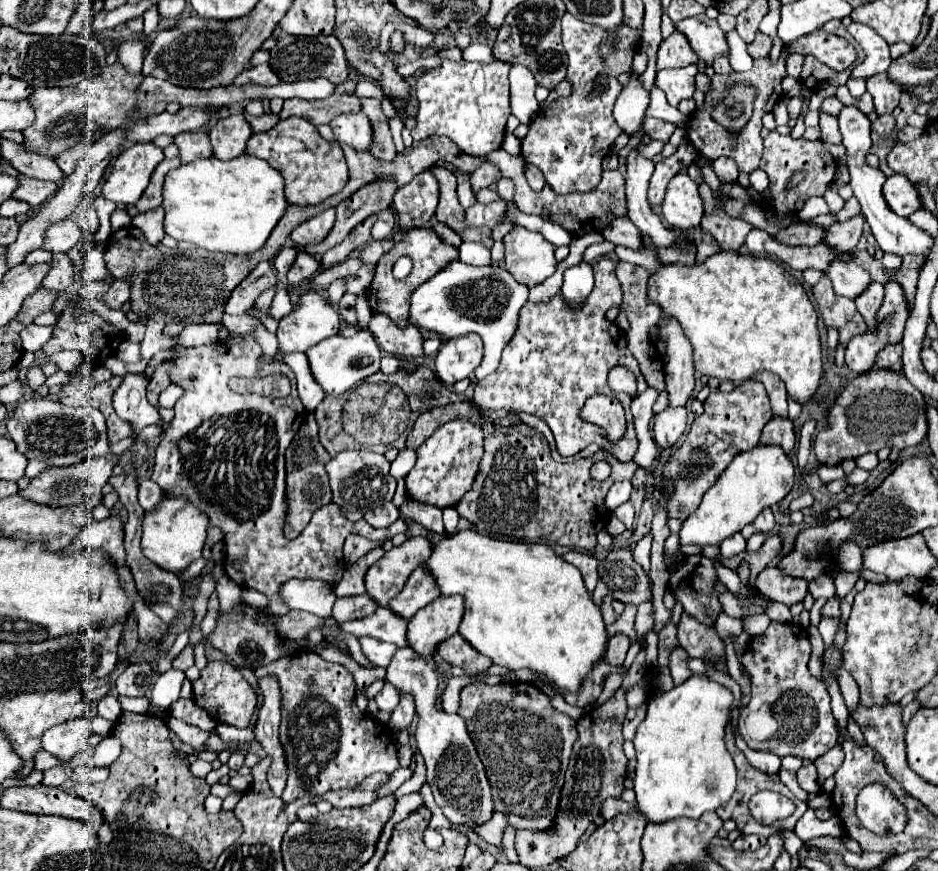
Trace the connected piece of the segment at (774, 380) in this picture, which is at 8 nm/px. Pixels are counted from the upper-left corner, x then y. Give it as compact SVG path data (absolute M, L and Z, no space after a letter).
M756 374L754 378L766 386L770 404L772 404L772 410L776 412L776 416L780 416L780 418L788 416L788 392L786 392L784 382L776 374Z

